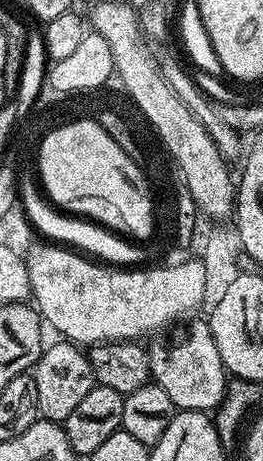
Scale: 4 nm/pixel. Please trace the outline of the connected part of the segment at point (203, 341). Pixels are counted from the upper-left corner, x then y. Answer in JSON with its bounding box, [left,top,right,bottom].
[149,322,229,412]

